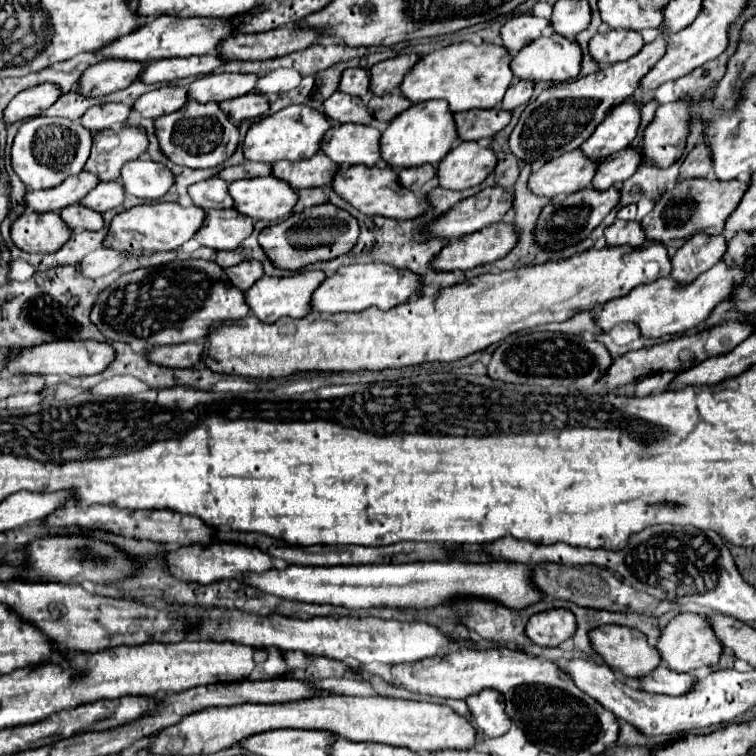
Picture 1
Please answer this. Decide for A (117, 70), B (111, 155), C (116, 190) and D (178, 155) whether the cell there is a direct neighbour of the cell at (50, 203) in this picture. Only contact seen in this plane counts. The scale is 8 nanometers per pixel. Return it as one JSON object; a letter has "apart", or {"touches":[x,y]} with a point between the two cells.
{"A":"apart","B":{"touches":[93,174]},"C":{"touches":[88,191]},"D":"apart"}

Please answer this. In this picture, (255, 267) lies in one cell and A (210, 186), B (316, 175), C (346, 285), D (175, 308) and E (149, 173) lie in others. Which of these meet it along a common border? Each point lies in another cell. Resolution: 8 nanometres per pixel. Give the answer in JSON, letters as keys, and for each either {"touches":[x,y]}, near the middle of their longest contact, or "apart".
{"A":"apart","B":"apart","C":"apart","D":{"touches":[230,283]},"E":"apart"}

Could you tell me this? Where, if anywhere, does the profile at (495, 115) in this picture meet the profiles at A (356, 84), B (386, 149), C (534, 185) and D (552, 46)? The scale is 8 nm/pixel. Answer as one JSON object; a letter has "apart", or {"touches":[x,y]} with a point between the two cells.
{"A":"apart","B":{"touches":[455,124]},"C":"apart","D":"apart"}

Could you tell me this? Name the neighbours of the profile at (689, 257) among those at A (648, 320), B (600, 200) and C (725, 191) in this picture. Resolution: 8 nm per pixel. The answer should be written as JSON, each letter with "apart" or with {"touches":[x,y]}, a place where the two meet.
{"A":{"touches":[696,277]},"B":"apart","C":{"touches":[702,234]}}

